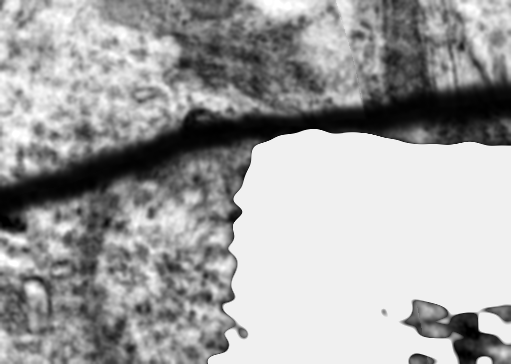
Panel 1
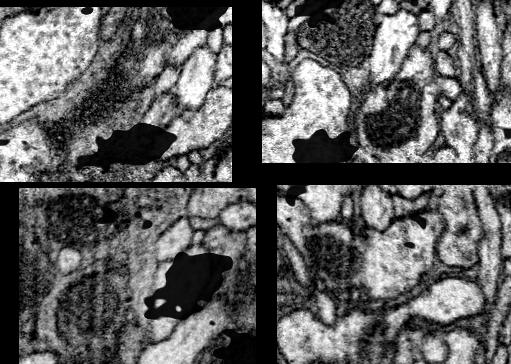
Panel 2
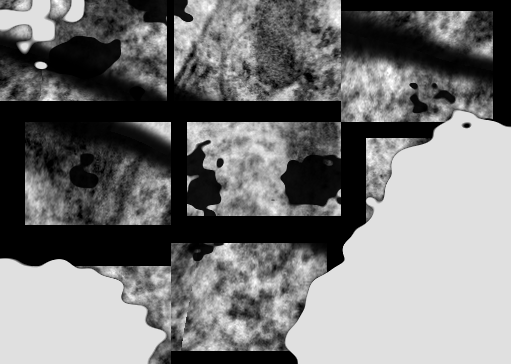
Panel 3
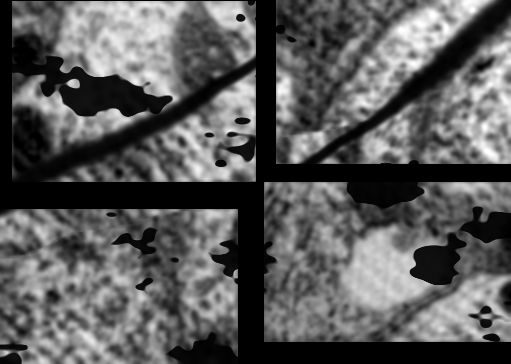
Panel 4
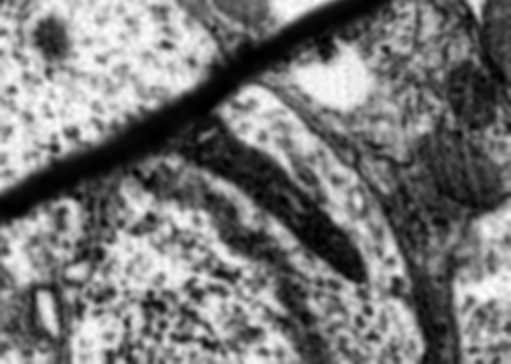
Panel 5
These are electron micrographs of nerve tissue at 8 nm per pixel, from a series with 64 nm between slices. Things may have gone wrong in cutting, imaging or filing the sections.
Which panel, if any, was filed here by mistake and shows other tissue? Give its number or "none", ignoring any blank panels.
2

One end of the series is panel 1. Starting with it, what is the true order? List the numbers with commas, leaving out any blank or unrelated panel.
1, 5, 3, 4

